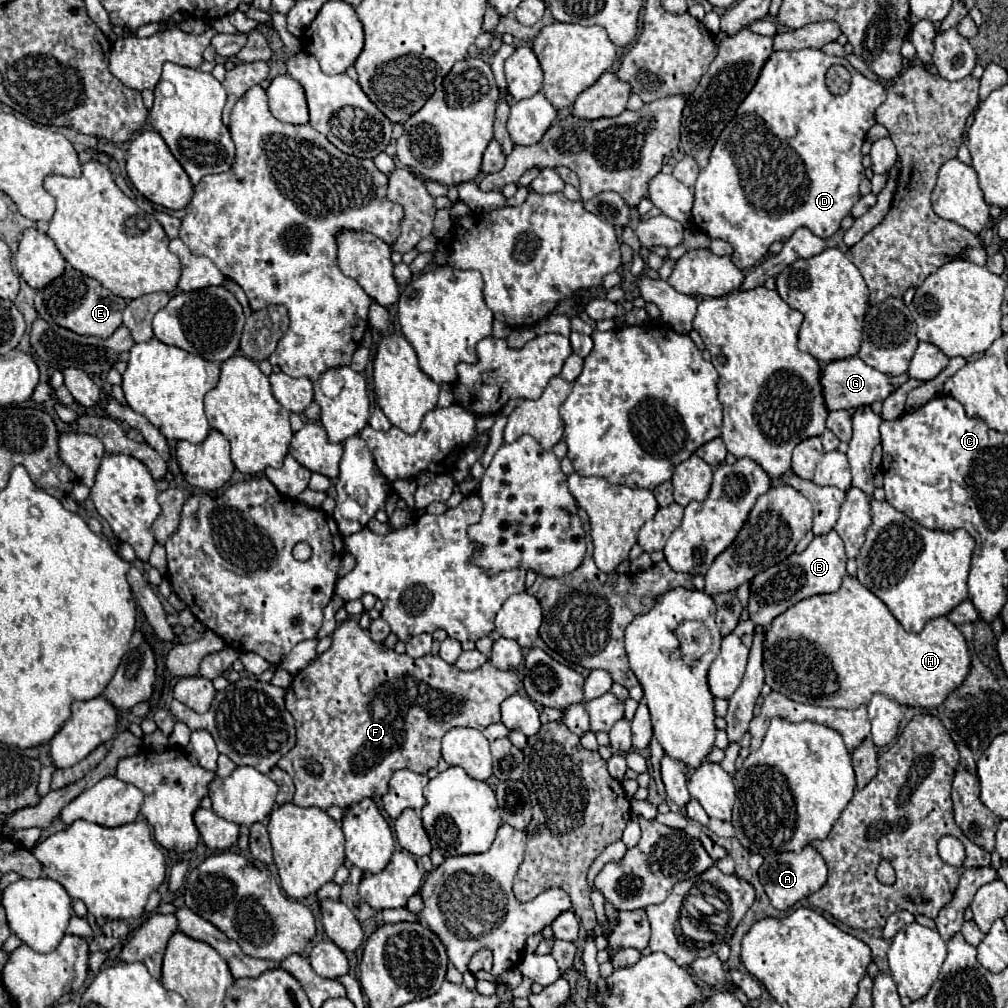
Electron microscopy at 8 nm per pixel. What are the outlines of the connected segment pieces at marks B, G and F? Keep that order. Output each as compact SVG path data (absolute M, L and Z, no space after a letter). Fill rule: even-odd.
M830 530L824 536L816 536L810 546L802 554L792 554L784 562L774 564L772 568L760 572L750 586L750 620L758 626L768 626L778 614L786 608L794 606L804 598L812 598L816 594L830 594L836 592L846 576L846 554L842 538ZM786 592L786 594L782 594Z
M858 356L846 358L846 360L836 360L836 362L826 364L824 370L822 370L824 402L826 402L828 410L850 410L850 408L856 408L856 406L872 404L872 402L882 402L906 382L904 378L906 378L906 374L902 374L902 376L882 374L882 372L870 368Z
M342 624L342 632L350 638L332 638L332 646L296 674L290 684L290 694L286 692L286 710L296 720L298 742L278 760L278 768L292 776L296 784L292 802L304 808L350 808L362 798L384 796L388 792L390 776L400 768L426 774L430 768L438 766L440 740L450 728L470 726L484 730L488 724L500 722L500 704L516 694L520 686L514 670L502 672L490 662L474 672L462 672L440 656L428 654L422 658L410 658L408 654L382 650L378 642L364 638L366 632L358 624ZM314 762L322 766L320 774L310 772L310 764Z

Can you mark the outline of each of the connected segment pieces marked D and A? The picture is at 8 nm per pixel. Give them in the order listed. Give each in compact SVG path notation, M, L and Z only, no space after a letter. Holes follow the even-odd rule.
M814 48L774 52L764 64L756 86L714 144L708 166L698 174L692 208L694 224L710 240L720 238L732 244L734 252L730 258L742 270L756 266L772 242L786 242L800 226L820 238L830 238L860 198L858 186L864 178L860 148L866 140L866 132L876 124L874 112L884 100L886 88L862 76L846 58L828 56ZM832 64L842 64L852 74L850 90L844 96L832 96L824 84L824 74Z
M806 846L798 854L796 852L782 852L782 854L766 856L764 864L758 870L758 876L760 876L760 884L764 886L764 892L768 894L772 906L778 910L788 910L798 900L808 898L810 894L818 892L828 878L828 870L826 870L824 858L812 846Z

